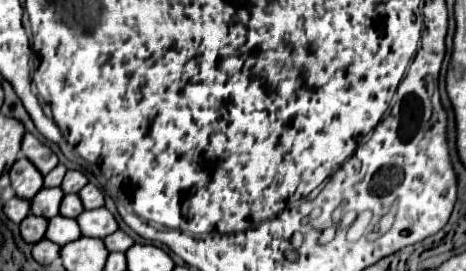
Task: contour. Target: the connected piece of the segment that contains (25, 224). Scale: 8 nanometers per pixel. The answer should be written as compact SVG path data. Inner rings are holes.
M28 215L22 223L20 223L20 235L26 243L38 243L48 227L48 219L46 217L36 217L36 215Z

